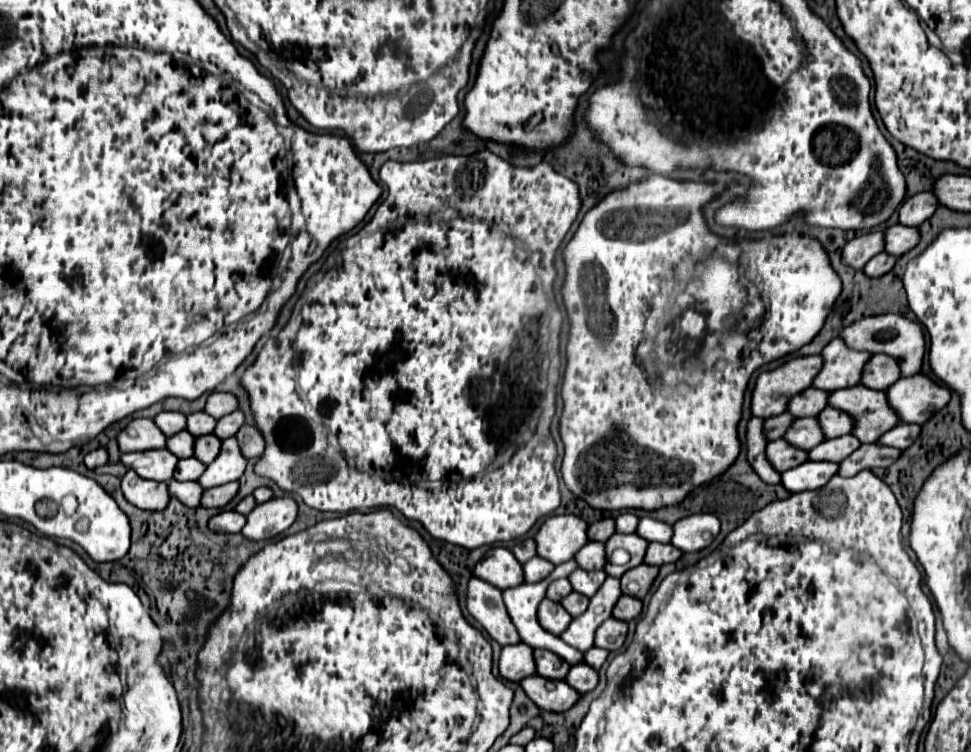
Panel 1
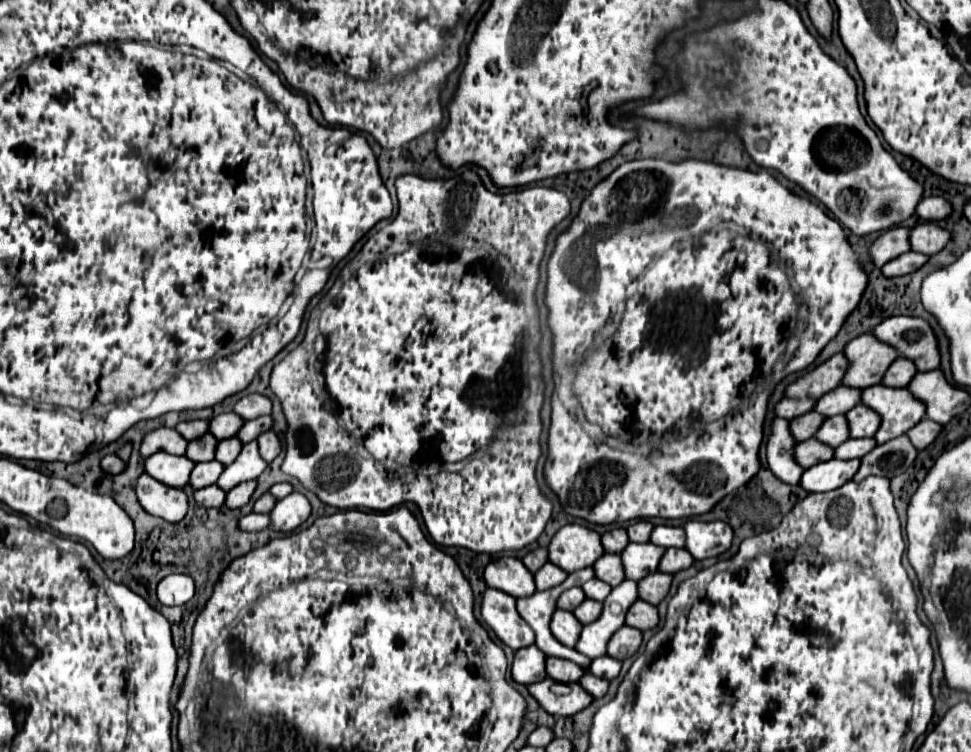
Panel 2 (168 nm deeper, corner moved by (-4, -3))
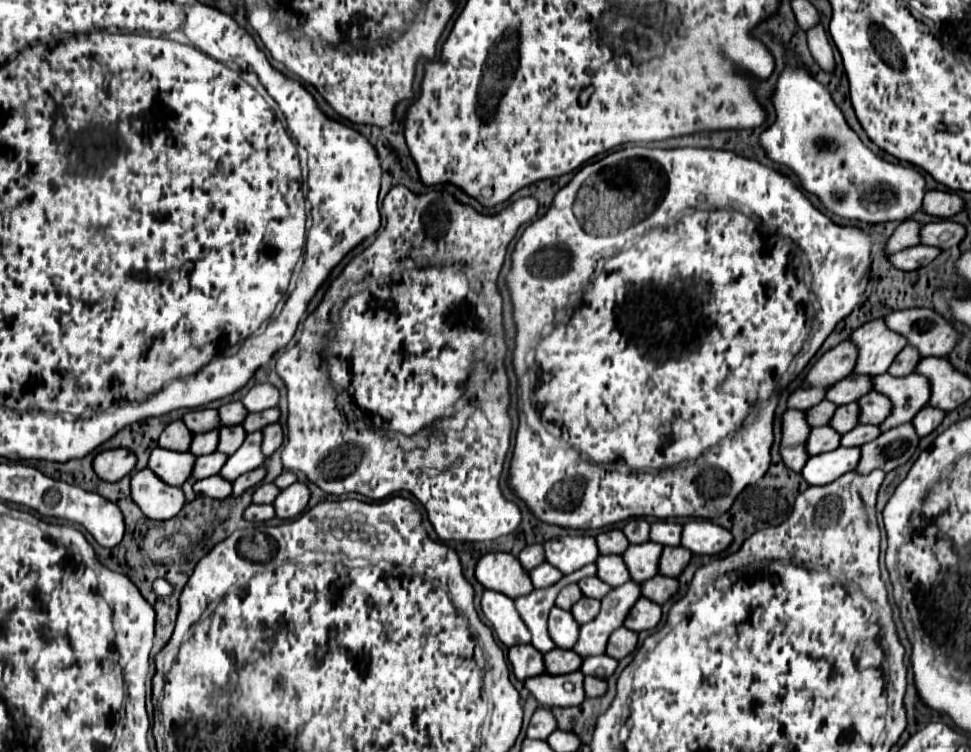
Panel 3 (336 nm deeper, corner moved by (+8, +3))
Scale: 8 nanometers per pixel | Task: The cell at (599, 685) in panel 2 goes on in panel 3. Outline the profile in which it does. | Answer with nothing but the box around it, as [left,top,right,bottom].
[584,677,608,697]

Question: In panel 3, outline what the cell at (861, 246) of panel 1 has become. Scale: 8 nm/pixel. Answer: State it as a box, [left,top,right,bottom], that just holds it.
[886,219,920,255]

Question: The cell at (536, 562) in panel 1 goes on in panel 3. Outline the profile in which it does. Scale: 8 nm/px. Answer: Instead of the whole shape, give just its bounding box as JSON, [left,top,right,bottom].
[530,563,562,589]

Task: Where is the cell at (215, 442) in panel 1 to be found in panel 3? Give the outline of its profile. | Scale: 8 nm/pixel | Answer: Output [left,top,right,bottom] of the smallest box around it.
[218,425,246,455]

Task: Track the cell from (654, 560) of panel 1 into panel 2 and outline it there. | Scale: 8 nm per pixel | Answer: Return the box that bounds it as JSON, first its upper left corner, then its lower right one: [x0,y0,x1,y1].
[658,549,694,573]

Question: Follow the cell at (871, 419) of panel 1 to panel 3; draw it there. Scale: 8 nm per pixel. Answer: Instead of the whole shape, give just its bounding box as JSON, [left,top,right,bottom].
[874,373,930,431]

